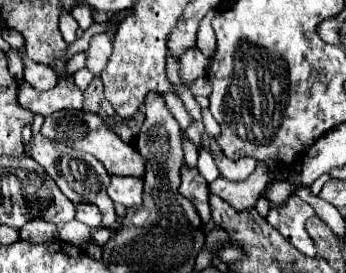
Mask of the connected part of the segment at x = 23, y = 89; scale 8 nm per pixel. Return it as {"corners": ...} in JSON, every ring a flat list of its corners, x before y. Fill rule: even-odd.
{"corners":[[59,79,59,83,49,91,37,91,25,81,19,85,19,105,43,117,61,109,81,109,81,101,83,95,71,79]]}

